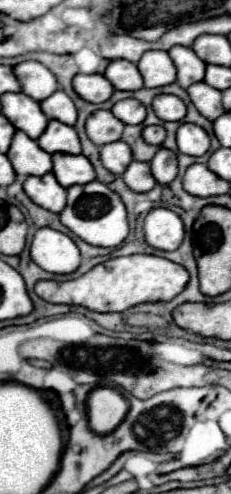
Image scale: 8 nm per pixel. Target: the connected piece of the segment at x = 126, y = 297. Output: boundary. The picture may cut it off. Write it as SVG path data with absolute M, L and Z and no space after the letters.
M127 255L99 263L91 271L87 271L85 275L73 281L63 281L63 283L39 281L35 285L35 293L49 303L81 305L99 313L109 313L109 311L121 313L139 303L171 301L185 289L187 281L189 281L189 273L179 263L173 263L157 255Z

